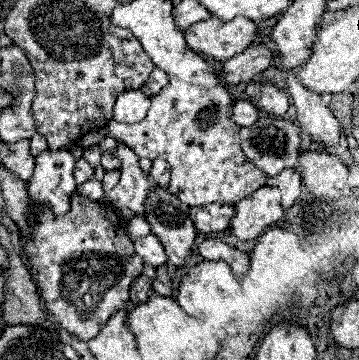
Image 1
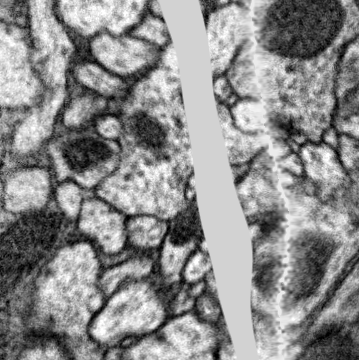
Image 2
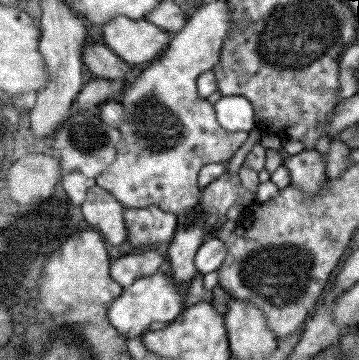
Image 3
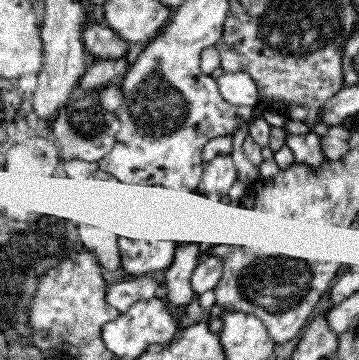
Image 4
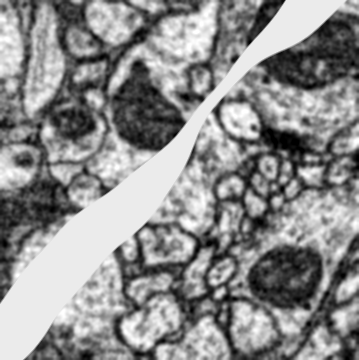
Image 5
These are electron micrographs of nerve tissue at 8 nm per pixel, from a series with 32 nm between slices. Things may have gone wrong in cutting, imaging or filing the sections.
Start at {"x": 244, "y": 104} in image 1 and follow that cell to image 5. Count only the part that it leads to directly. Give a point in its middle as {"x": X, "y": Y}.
{"x": 95, "y": 97}

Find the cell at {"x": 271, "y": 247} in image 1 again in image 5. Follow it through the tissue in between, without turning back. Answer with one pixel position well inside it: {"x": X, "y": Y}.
{"x": 83, "y": 313}

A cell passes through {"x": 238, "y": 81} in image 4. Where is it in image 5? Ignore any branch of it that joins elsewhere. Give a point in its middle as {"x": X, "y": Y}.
{"x": 241, "y": 121}

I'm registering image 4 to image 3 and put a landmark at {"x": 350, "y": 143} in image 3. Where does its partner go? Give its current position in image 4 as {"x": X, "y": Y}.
{"x": 352, "y": 128}

